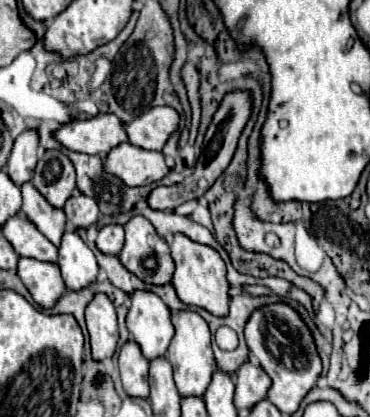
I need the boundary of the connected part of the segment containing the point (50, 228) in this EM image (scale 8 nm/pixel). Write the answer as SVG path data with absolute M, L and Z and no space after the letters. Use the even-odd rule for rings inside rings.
M32 181L20 185L22 189L22 213L44 233L56 247L60 245L60 235L64 233L66 215L62 209L52 207L44 195L34 187Z

